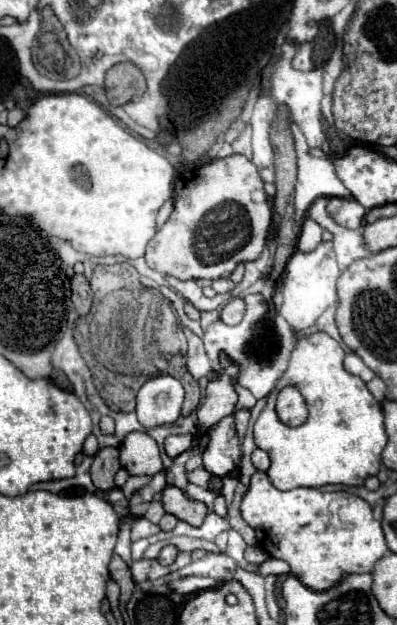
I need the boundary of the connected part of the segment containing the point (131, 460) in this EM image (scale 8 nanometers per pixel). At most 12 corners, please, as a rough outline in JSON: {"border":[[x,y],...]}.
{"border":[[128,434],[120,466],[128,476],[154,476],[164,466],[156,440]]}

